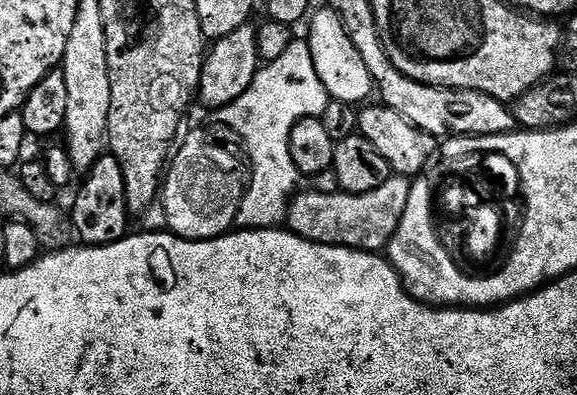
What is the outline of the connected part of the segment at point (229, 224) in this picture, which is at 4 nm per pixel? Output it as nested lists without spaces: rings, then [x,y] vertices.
[[[170,162],[162,180],[162,204],[164,212],[172,219],[170,231],[173,236],[183,240],[212,240],[225,233],[231,233],[236,223],[236,215],[245,192],[230,190],[226,192],[224,182],[214,178],[212,188],[182,184],[184,178],[204,178],[204,164],[198,162]]]

